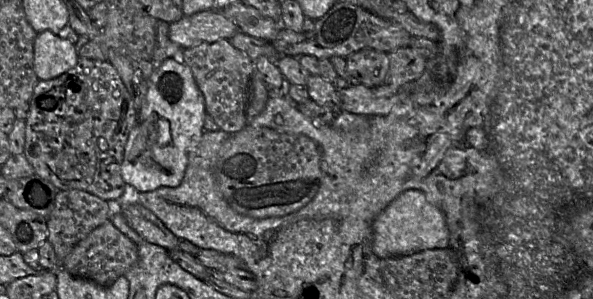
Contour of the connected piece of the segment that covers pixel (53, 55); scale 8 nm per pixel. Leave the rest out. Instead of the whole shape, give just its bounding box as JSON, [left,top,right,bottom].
[33,31,79,80]

